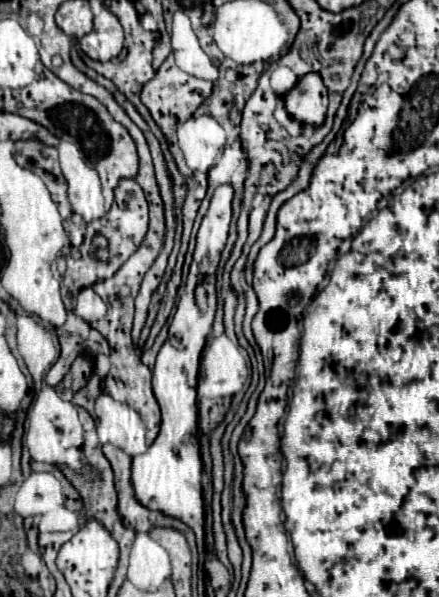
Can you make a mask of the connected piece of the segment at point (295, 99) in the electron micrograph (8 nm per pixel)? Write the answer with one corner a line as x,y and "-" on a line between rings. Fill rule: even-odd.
309,73
283,97
287,111
301,125
321,127
327,117
327,89
317,73

